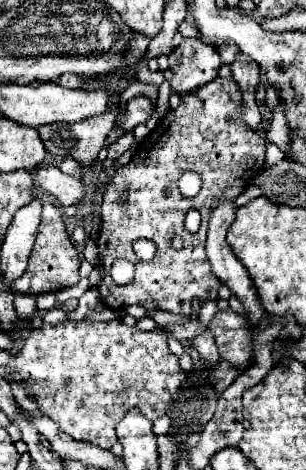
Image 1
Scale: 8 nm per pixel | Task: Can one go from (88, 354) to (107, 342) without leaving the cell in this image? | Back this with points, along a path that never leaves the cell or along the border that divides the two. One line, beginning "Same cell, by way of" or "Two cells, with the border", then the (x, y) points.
Same cell, by way of (95, 348)

